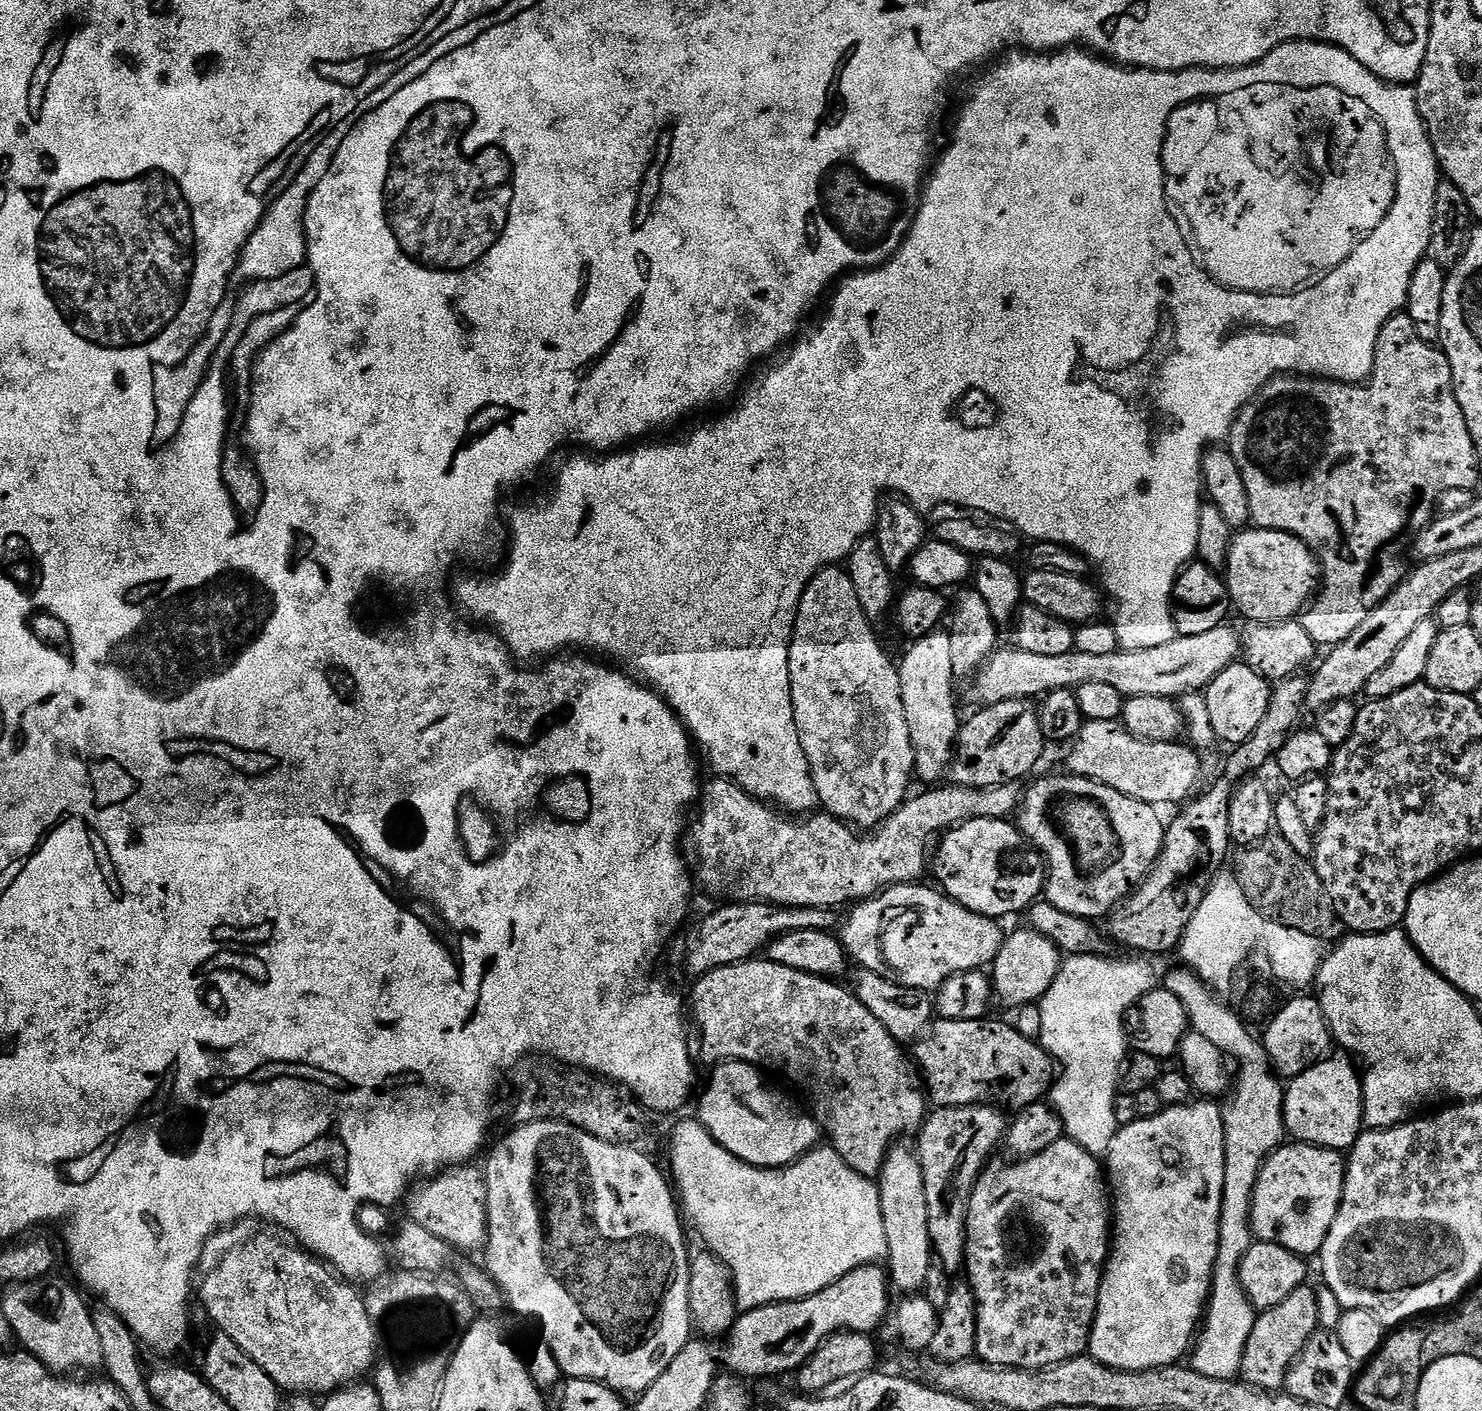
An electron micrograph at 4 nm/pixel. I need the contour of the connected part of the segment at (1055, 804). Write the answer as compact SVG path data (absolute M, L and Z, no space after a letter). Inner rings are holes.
M1063 774L1046 776L1025 789L1016 824L1023 837L1040 851L1047 863L1046 900L1054 907L1089 920L1107 917L1145 879L1164 842L1165 823L1155 805L1128 797L1095 780ZM1082 839L1085 848L1078 848Z

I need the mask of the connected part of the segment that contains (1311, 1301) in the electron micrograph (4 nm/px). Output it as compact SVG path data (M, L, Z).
M1311 1287L1299 1288L1280 1304L1263 1309L1257 1315L1256 1325L1252 1327L1252 1333L1246 1342L1240 1376L1253 1388L1263 1388L1265 1392L1283 1389L1288 1379L1289 1368L1295 1364L1319 1328L1318 1304L1315 1291Z

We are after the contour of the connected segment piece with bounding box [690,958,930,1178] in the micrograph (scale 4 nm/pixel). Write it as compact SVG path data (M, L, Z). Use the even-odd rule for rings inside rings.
M767 958L748 959L716 968L697 979L695 981L696 989L692 992L692 1000L690 996L690 1012L691 1015L692 1012L696 1015L696 1024L700 1027L700 1040L704 1043L705 1050L713 1056L713 1061L742 1060L746 1064L756 1065L761 1070L777 1068L778 1071L784 1072L785 1078L790 1083L797 1084L802 1091L808 1092L808 1100L812 1103L812 1108L810 1107L811 1115L816 1117L816 1123L819 1124L820 1131L826 1137L827 1143L843 1158L846 1166L850 1166L860 1176L876 1178L879 1177L881 1170L884 1168L884 1161L888 1159L893 1151L894 1145L892 1143L899 1136L908 1136L912 1131L913 1135L921 1127L925 1117L930 1112L930 1104L926 1099L921 1077L918 1075L917 1065L910 1059L909 1053L907 1056L900 1049L903 1048L901 1041L895 1040L890 1034L890 1030L886 1030L886 1026L882 1026L882 1022L878 1022L878 1018L874 1018L874 1014L870 1014L870 1010L866 1010L866 1006L862 1006L862 1002L856 996L855 991L848 989L847 992L842 985L835 984L834 981L836 980L832 978L816 976L774 963Z

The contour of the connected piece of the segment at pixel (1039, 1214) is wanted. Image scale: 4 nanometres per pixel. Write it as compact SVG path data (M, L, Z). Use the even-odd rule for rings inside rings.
M1067 1138L1057 1140L1034 1157L1012 1163L1016 1164L989 1163L980 1173L968 1202L966 1272L972 1275L970 1285L976 1293L979 1313L975 1355L993 1368L1053 1368L1055 1364L1085 1355L1092 1343L1092 1326L1096 1323L1096 1307L1100 1305L1104 1269L1110 1255L1110 1188L1101 1161Z

